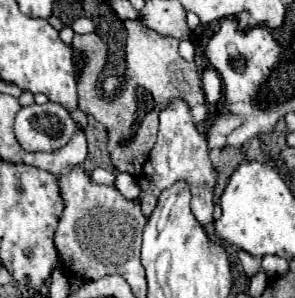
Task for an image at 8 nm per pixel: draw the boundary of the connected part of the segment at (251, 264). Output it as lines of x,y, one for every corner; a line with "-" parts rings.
238,249
238,259
240,259
240,263
242,263
242,267
244,267
244,271
246,271
248,277
252,277
254,273
258,273
260,259
256,259
254,255
250,255
250,253
242,251
242,249

